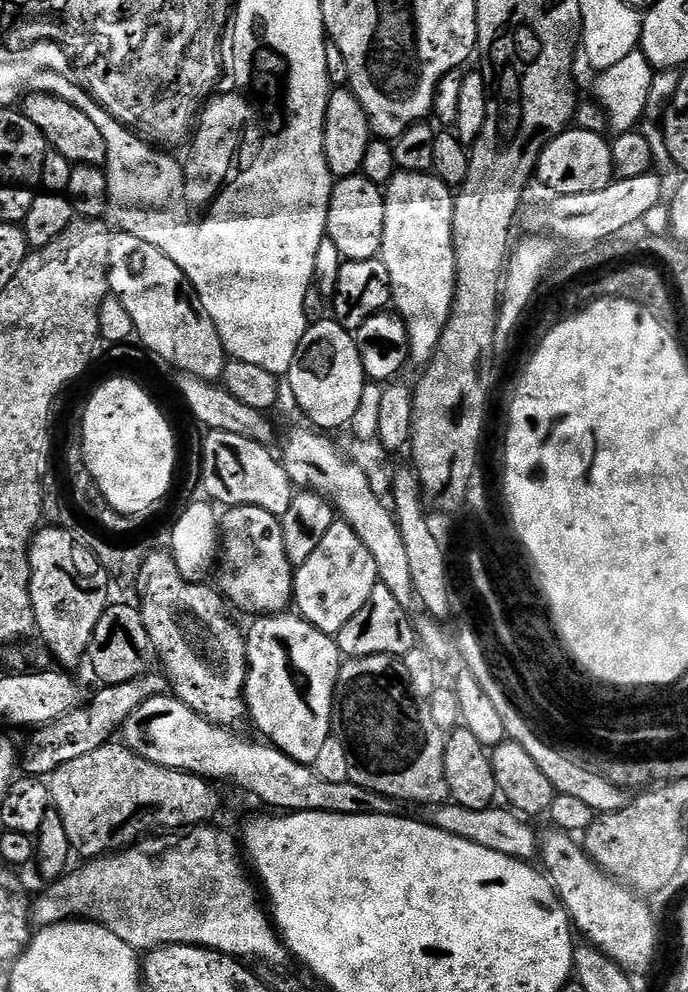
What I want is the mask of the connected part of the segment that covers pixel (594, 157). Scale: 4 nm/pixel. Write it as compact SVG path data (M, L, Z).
M569 127L549 140L540 151L536 163L535 179L540 179L549 188L549 193L557 196L606 190L606 186L610 186L614 179L611 143L607 139L604 141L596 132L576 127Z

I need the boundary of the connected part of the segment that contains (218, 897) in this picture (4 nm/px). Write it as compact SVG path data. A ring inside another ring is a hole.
M211 823L197 824L167 834L152 834L123 850L89 859L80 864L81 868L73 867L59 879L51 881L37 900L35 897L31 901L30 919L33 925L42 929L79 918L101 924L110 930L110 934L118 934L126 946L135 948L140 954L171 944L196 944L245 961L256 959L265 965L283 965L283 960L289 959L290 953L272 922L257 881L250 875L237 837L235 840L230 833L212 827Z

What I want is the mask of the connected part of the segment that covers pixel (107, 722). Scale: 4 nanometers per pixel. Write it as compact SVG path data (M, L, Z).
M149 674L140 680L129 684L113 684L101 687L100 693L89 702L88 708L77 706L64 716L58 717L54 722L39 725L31 733L32 736L25 744L22 744L22 768L32 778L48 778L52 772L58 770L63 763L71 762L84 754L91 754L94 750L113 739L112 736L121 731L126 718L142 702L146 702L155 696L163 696L169 691L168 677L164 674Z

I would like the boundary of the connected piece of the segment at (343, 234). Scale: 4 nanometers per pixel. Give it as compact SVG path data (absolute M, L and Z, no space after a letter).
M362 174L341 176L333 183L330 210L328 211L327 239L338 246L345 260L374 260L380 255L382 246L382 230L386 228L386 206L381 185L370 182Z

